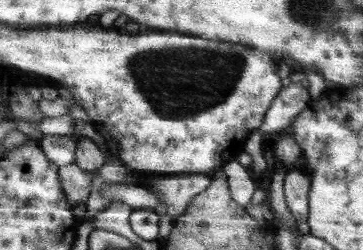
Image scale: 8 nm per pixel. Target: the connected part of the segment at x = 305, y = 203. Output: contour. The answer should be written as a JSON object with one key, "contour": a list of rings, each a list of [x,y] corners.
{"contour":[[[289,170],[285,178],[285,195],[288,207],[298,223],[310,221],[310,193],[313,181],[303,170]]]}

